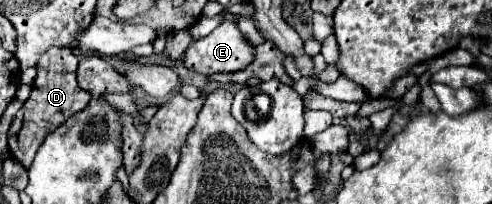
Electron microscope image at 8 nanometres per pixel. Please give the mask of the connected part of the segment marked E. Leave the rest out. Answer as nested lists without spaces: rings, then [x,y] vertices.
[[[224,19],[210,35],[194,41],[184,53],[184,65],[202,75],[236,73],[252,59],[254,47],[242,39],[232,19]]]

